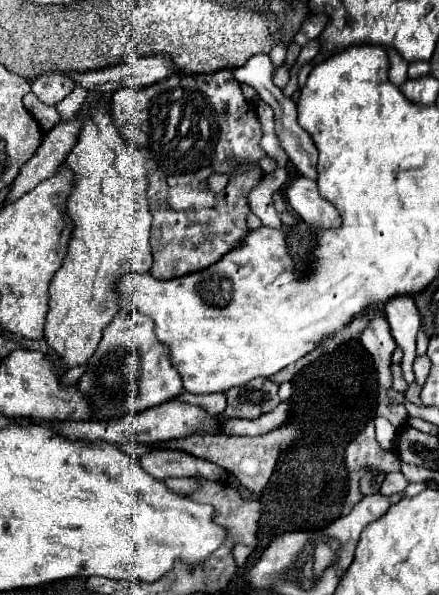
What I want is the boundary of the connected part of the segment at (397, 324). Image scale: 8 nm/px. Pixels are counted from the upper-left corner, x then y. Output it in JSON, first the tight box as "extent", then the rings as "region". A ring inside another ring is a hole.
{"extent":[384,297,420,383],"region":[[[396,297],[384,305],[386,319],[390,323],[392,335],[402,347],[402,371],[404,379],[408,383],[414,383],[414,371],[412,371],[412,357],[416,357],[416,333],[420,327],[420,313],[418,307],[410,297]]]}

